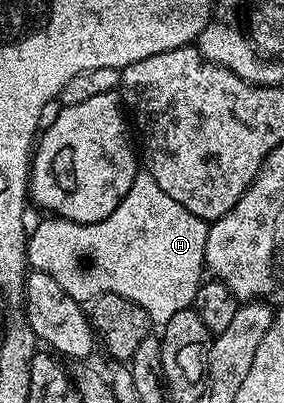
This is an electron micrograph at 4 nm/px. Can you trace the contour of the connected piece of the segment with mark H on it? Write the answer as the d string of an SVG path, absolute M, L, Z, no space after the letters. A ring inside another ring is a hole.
M139 170L132 182L132 190L128 190L128 194L122 199L120 206L116 206L116 210L112 210L112 214L108 214L108 218L104 218L100 222L81 224L61 218L45 219L40 221L35 228L33 225L32 231L29 233L26 242L26 258L29 267L35 272L43 272L56 278L56 282L60 282L62 289L68 294L72 294L72 298L76 298L80 302L90 302L95 296L101 296L103 292L120 294L120 298L128 298L132 302L136 302L136 306L144 309L149 314L151 321L158 326L165 326L168 318L180 314L180 310L193 305L198 293L198 285L204 280L202 272L204 273L206 268L206 230L208 224L207 221L196 218L196 214L192 214L192 210L184 210L184 206L180 206L180 202L176 202L176 198L168 198L168 194L164 194L164 190L160 190L160 186L156 186L156 178L152 178L149 172Z

